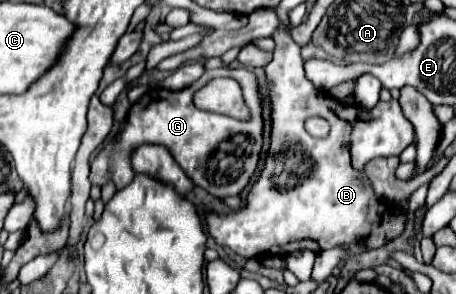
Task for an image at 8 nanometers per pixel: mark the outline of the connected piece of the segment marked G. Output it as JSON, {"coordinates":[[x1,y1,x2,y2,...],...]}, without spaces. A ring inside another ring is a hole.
{"coordinates":[[218,68,218,70,206,70,194,84,178,92,164,88,148,90,136,104,132,104,122,130,90,162,90,182,102,188,112,180,116,190,128,186,136,176,130,164,130,156,132,150,136,150,142,144,166,146,172,158,178,162,178,166,192,178,192,182,208,190,212,196,224,198,224,196,240,194,240,190,248,184,258,164,258,154,262,148,262,116,260,116,260,96,258,96,256,76,246,68,238,68,238,70],[218,76,228,76,238,80,244,102,250,108,248,122,238,122,230,116,222,116,214,112,202,112,194,106,192,102,194,92]]}

